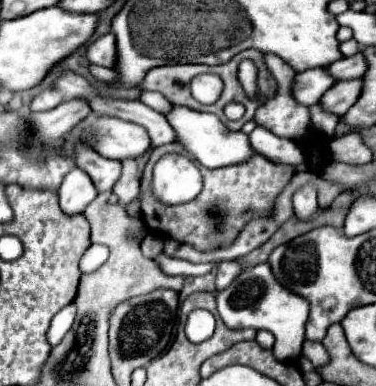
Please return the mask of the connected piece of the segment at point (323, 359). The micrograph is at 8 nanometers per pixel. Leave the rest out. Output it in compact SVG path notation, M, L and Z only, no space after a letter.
M304 342L302 348L302 356L306 356L310 362L316 362L316 368L328 364L328 352L324 350L324 346L320 342Z

